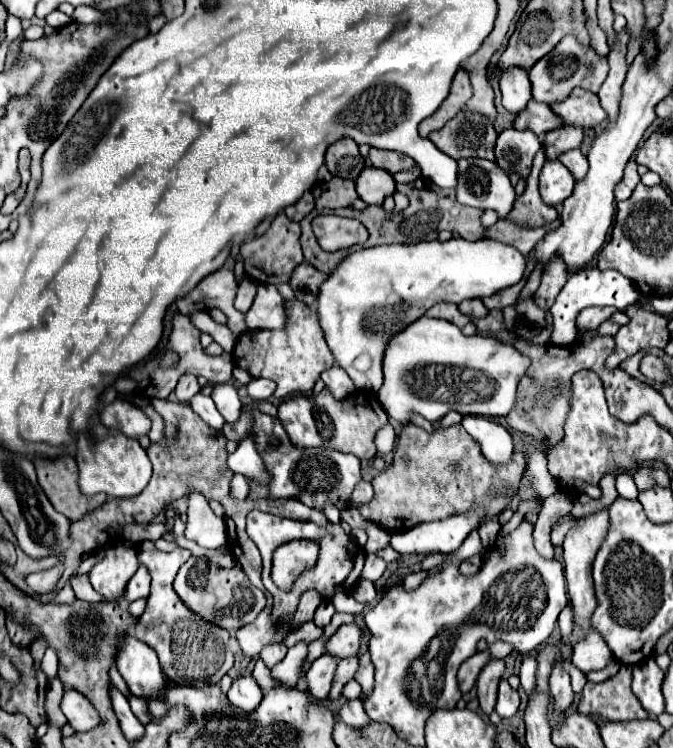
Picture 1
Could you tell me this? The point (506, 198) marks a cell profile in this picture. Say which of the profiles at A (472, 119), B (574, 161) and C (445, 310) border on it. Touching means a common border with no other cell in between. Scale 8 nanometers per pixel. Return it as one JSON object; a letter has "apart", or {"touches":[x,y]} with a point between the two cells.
{"A":{"touches":[476,157]},"B":"apart","C":"apart"}

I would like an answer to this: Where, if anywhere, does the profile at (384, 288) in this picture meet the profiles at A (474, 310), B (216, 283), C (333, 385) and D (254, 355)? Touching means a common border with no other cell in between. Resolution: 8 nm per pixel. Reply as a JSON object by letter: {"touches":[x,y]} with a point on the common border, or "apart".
{"A":{"touches":[470,298]},"B":"apart","C":{"touches":[347,374]},"D":{"touches":[324,335]}}

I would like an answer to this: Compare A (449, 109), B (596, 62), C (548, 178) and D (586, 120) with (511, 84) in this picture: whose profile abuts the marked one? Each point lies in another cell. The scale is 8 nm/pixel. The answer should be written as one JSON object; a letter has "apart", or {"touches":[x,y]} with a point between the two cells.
{"A":"apart","B":{"touches":[530,84]},"C":"apart","D":"apart"}

